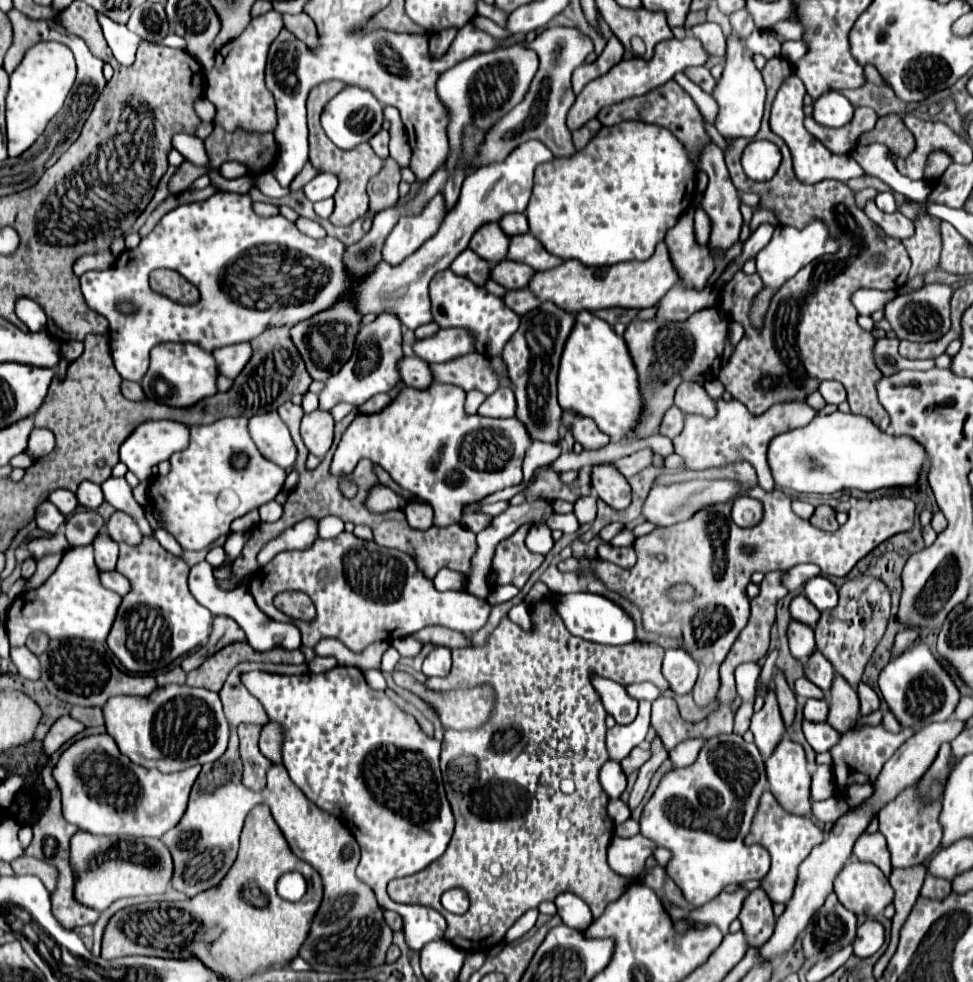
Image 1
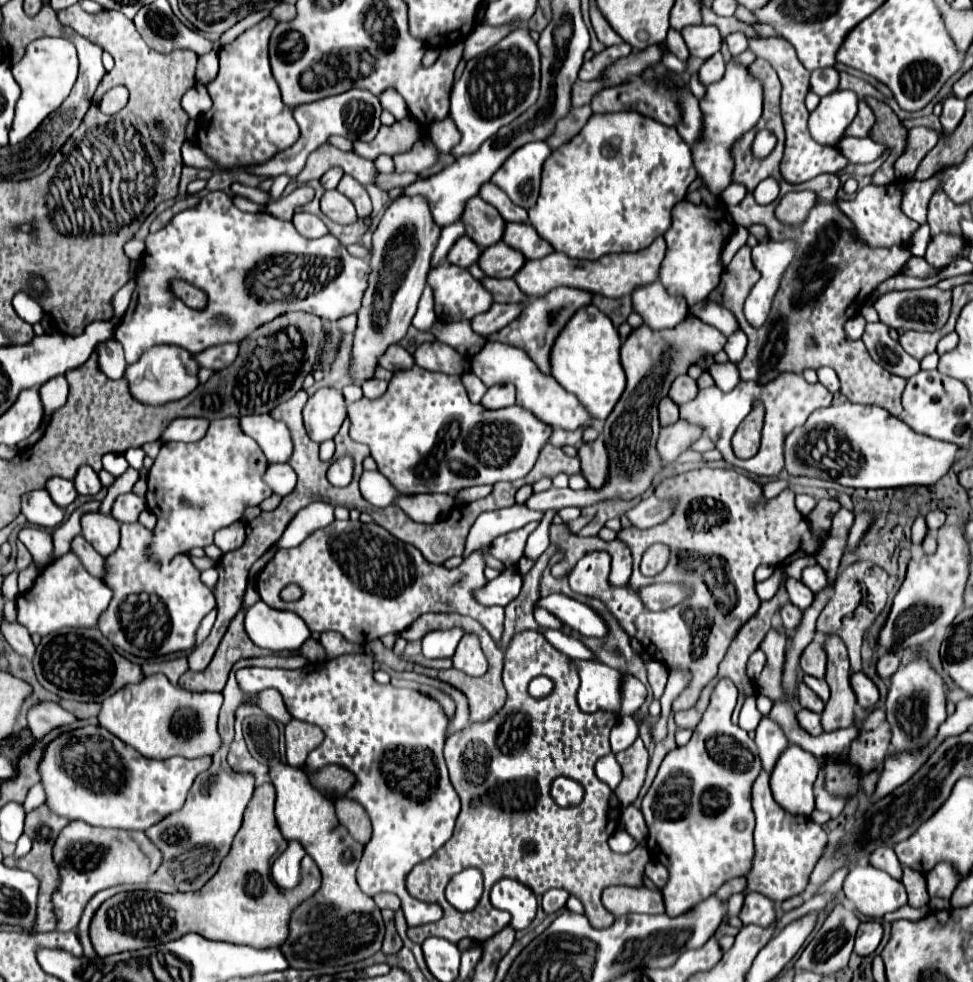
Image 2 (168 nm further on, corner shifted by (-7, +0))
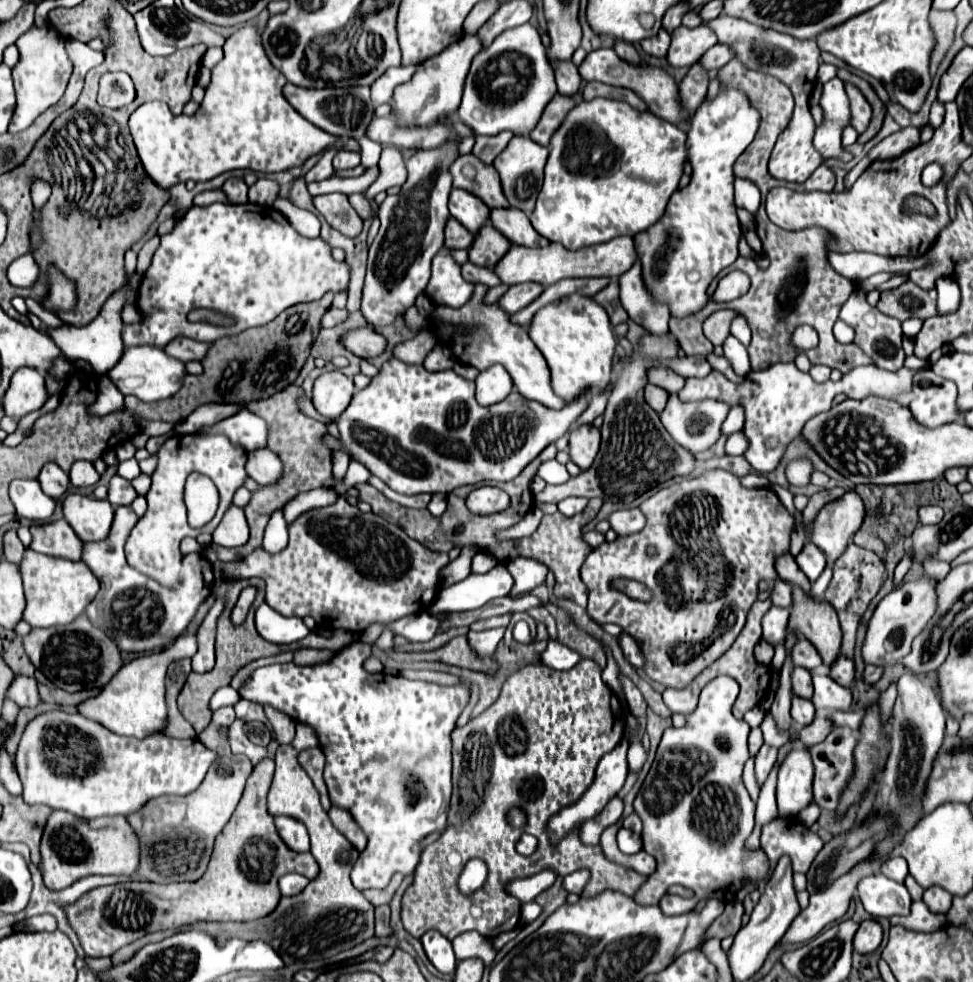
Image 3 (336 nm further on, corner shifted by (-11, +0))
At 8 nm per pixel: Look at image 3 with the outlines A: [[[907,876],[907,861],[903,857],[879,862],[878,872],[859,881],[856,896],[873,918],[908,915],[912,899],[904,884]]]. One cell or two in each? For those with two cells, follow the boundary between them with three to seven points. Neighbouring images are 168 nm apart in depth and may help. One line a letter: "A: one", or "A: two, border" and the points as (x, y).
A: two, border (878, 872), (880, 871), (886, 876), (903, 883)

